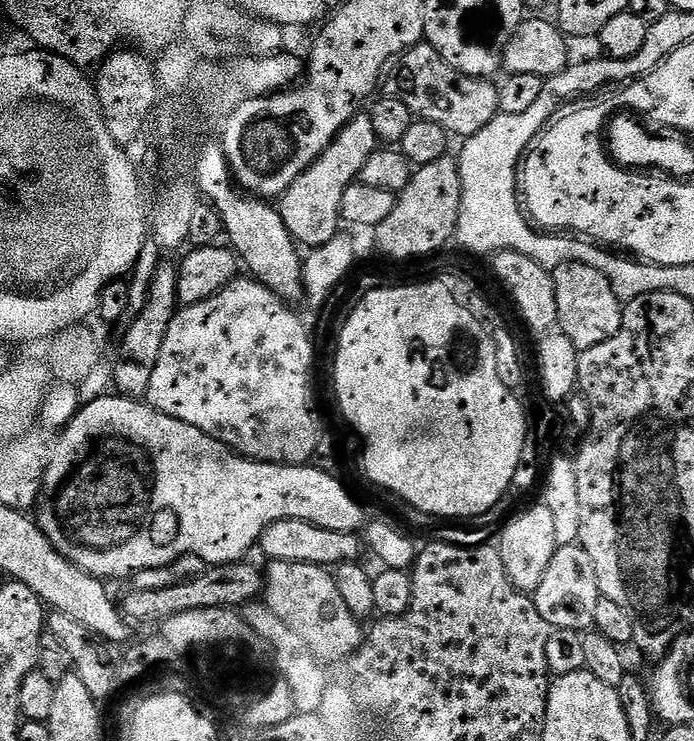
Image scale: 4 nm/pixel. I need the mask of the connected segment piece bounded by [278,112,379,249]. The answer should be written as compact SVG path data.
M358 112L343 126L338 135L302 174L294 180L278 200L280 217L290 230L292 239L303 247L320 248L339 233L342 195L360 175L370 154L377 151L379 140L368 113Z

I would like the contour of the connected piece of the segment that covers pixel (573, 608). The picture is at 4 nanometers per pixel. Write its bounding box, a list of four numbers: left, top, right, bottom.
[534,543,600,633]

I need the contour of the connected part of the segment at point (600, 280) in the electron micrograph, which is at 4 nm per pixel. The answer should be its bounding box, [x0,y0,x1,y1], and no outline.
[551,262,624,349]

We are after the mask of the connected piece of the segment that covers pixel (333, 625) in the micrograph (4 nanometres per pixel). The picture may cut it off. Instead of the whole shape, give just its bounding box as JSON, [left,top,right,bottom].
[263,560,362,666]

